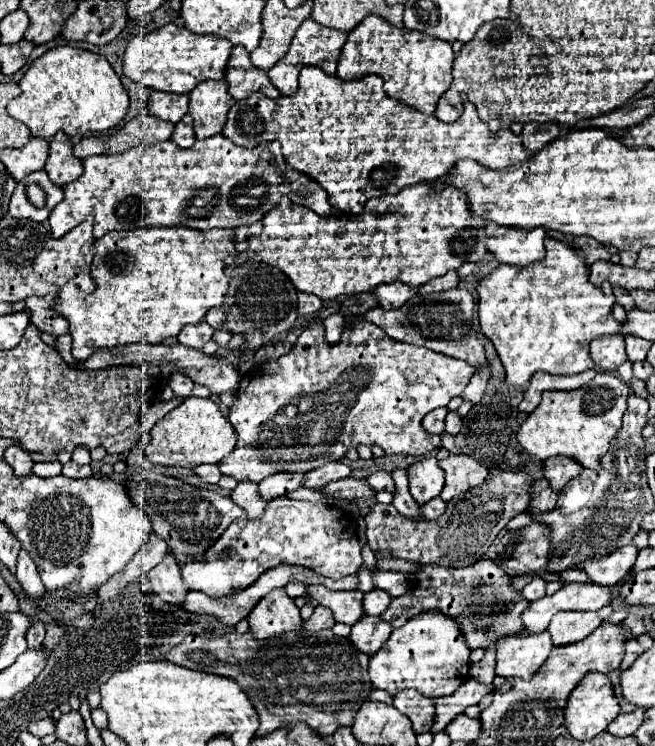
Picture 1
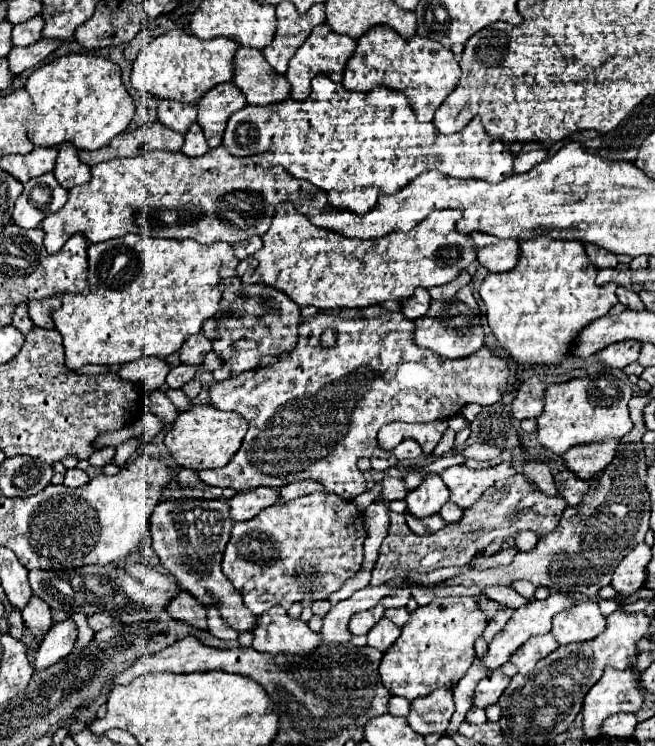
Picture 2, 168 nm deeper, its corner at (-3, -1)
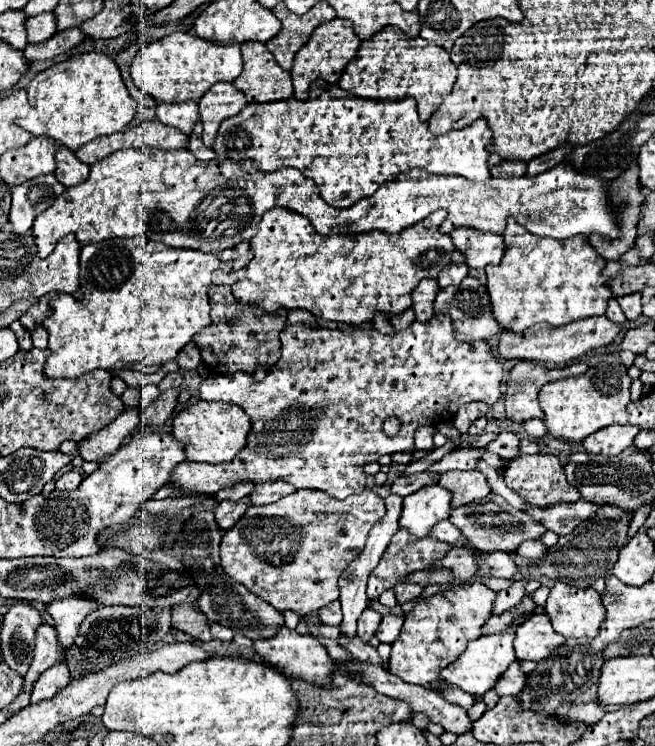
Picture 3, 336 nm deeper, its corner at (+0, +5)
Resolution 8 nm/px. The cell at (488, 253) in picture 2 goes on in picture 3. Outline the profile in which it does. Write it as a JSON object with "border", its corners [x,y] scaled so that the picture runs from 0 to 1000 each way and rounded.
{"border":[[[698,306],[689,311],[695,332],[710,343],[710,351],[719,359],[740,359],[747,354],[762,354],[768,346],[768,316],[728,311],[722,306]]]}

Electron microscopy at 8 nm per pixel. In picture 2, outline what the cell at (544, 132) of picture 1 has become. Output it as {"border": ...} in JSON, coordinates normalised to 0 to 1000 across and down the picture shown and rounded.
{"border":[[[803,190],[797,204],[788,209],[785,217],[785,231],[806,231],[809,225],[815,225],[818,220],[824,220],[831,212],[837,209],[837,198],[827,190]]]}

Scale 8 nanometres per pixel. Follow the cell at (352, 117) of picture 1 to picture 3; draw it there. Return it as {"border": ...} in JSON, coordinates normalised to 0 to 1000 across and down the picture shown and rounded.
{"border":[[[484,107],[466,137],[441,131],[432,137],[377,139],[362,155],[340,161],[325,201],[334,212],[383,214],[402,231],[447,223],[487,249],[490,265],[502,276],[533,279],[551,265],[566,263],[597,236],[627,225],[740,244],[750,239],[744,223],[747,190],[750,174],[740,161],[664,182],[640,161],[637,139],[627,131],[597,137],[557,134],[524,123],[515,113],[505,115]]]}

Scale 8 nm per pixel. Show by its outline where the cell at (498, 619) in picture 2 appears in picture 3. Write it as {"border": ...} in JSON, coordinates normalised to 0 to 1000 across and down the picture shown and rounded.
{"border":[[[798,775],[792,780],[783,780],[783,786],[777,791],[765,791],[759,796],[759,804],[756,804],[756,815],[753,815],[753,823],[765,823],[783,812],[792,810],[792,804],[802,799],[802,786],[805,786],[808,775]]]}

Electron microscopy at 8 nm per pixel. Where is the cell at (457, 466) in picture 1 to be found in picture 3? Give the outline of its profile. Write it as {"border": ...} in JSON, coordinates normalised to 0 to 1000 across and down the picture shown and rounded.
{"border":[[[689,630],[689,633],[676,633],[670,651],[682,654],[689,660],[689,678],[710,678],[719,676],[725,670],[737,670],[750,657],[747,649],[740,643],[740,638],[728,630],[716,630],[716,633],[701,633],[701,630]]]}

